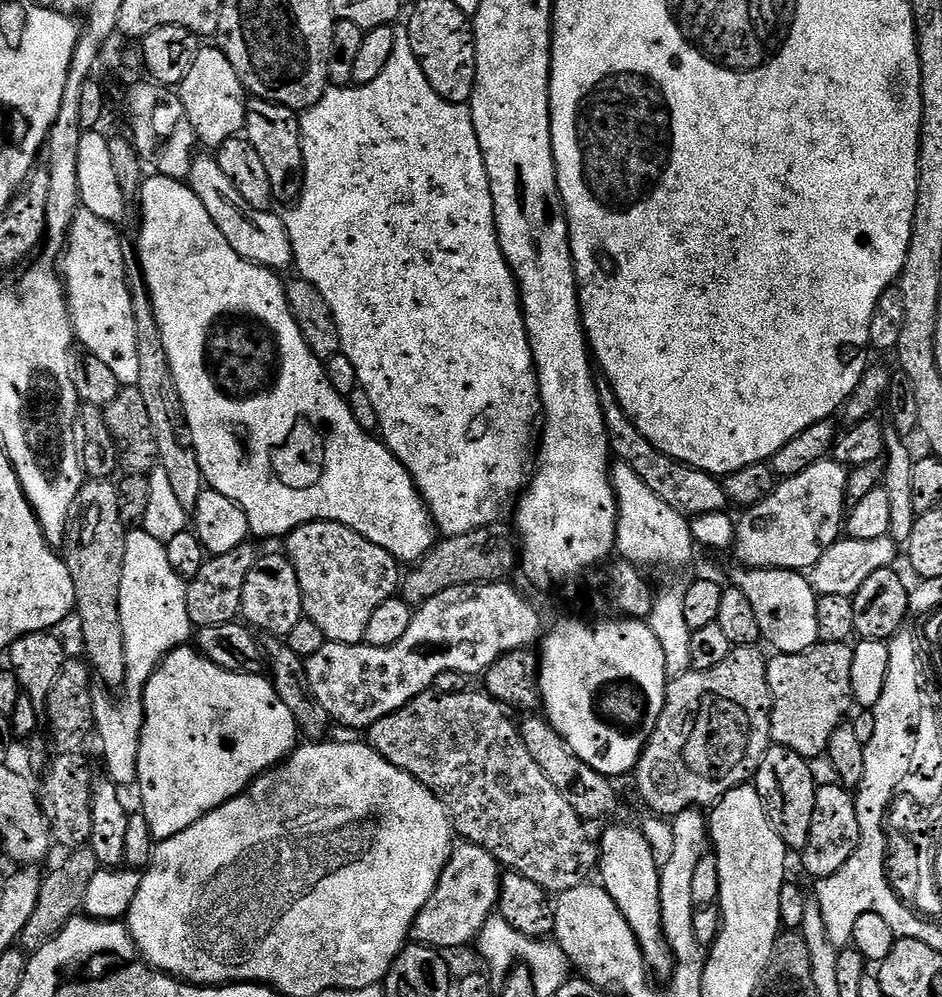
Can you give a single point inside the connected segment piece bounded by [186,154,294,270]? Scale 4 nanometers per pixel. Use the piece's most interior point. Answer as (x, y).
(260, 237)

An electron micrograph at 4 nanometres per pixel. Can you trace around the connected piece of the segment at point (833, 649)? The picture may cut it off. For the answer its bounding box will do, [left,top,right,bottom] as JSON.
[768,644,853,761]

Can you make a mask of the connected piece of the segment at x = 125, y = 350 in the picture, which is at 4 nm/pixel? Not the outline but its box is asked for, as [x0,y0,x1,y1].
[62,211,138,386]

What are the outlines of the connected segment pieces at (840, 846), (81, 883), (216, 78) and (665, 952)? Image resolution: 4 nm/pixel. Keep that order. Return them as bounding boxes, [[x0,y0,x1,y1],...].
[[802,782,859,881],[18,846,101,954],[178,46,250,150],[598,824,672,981]]

